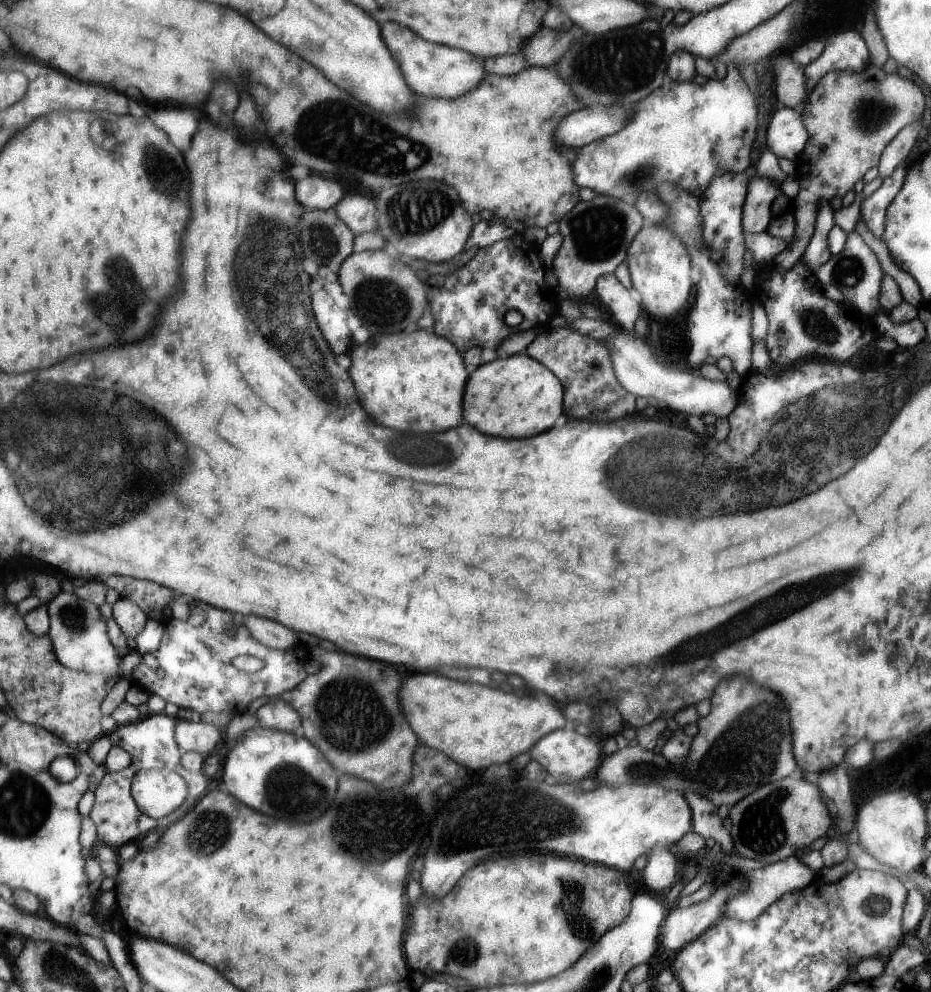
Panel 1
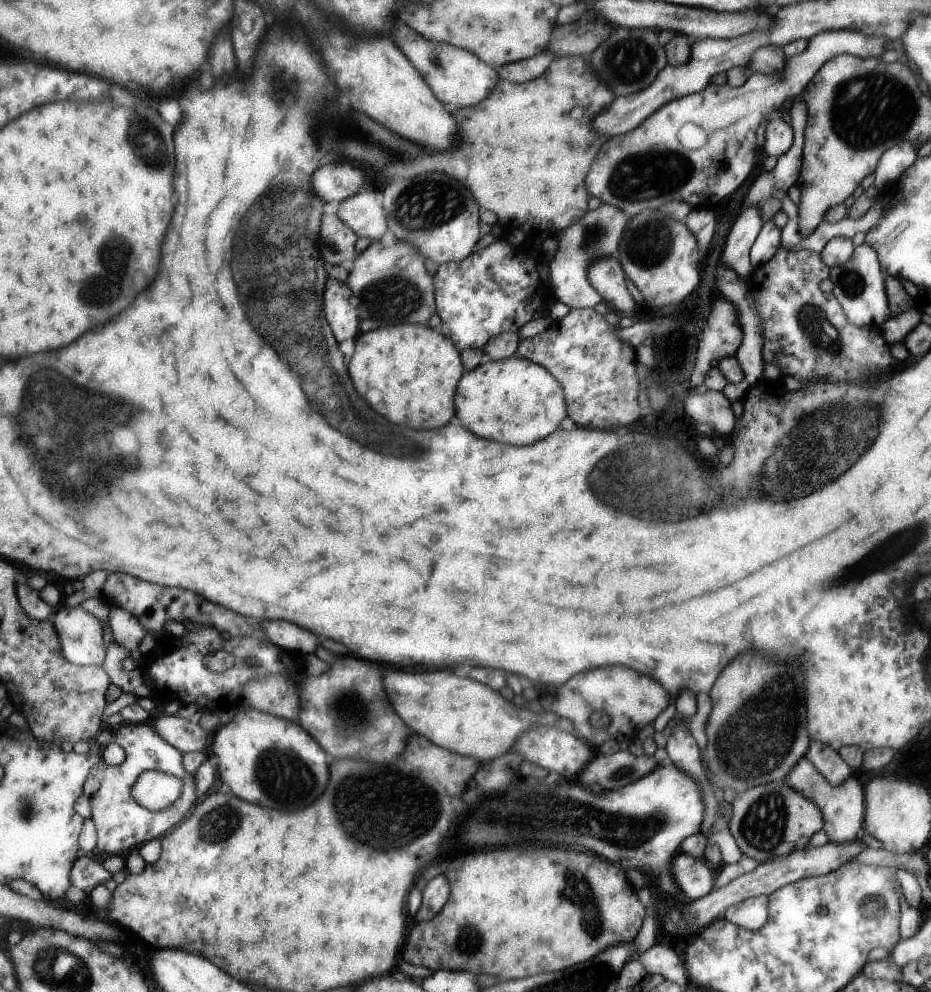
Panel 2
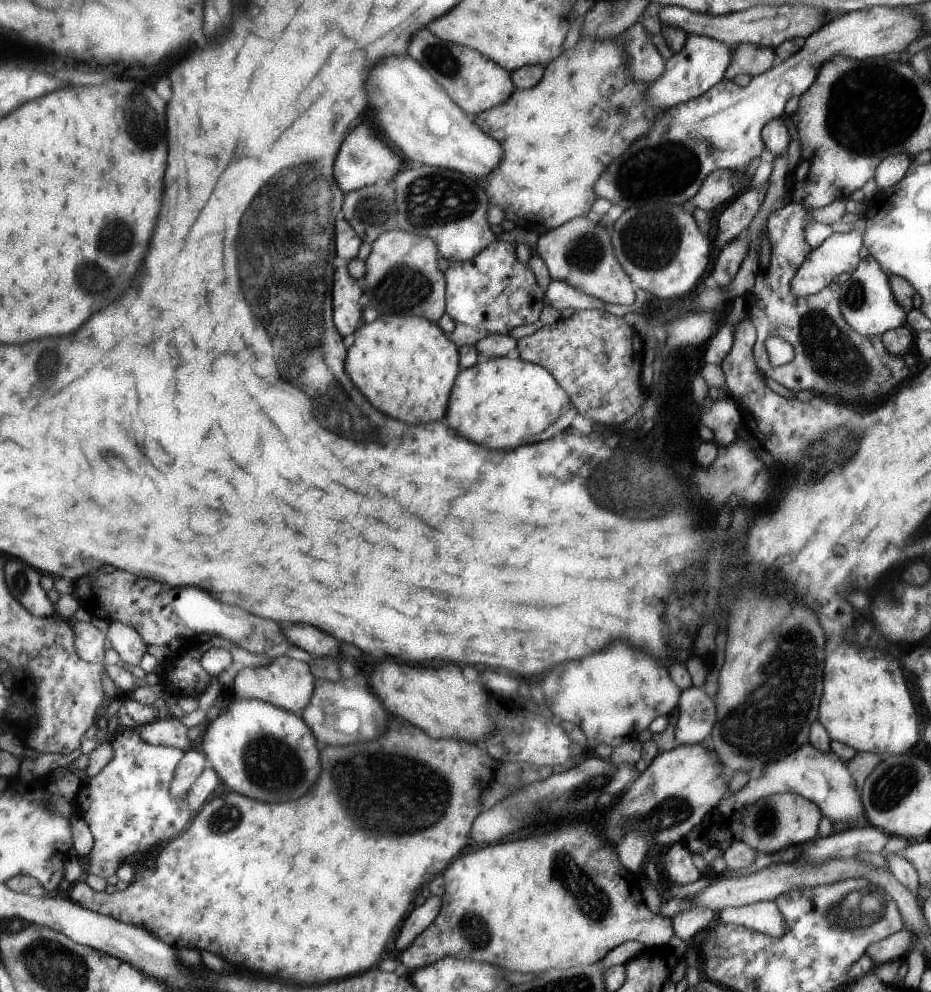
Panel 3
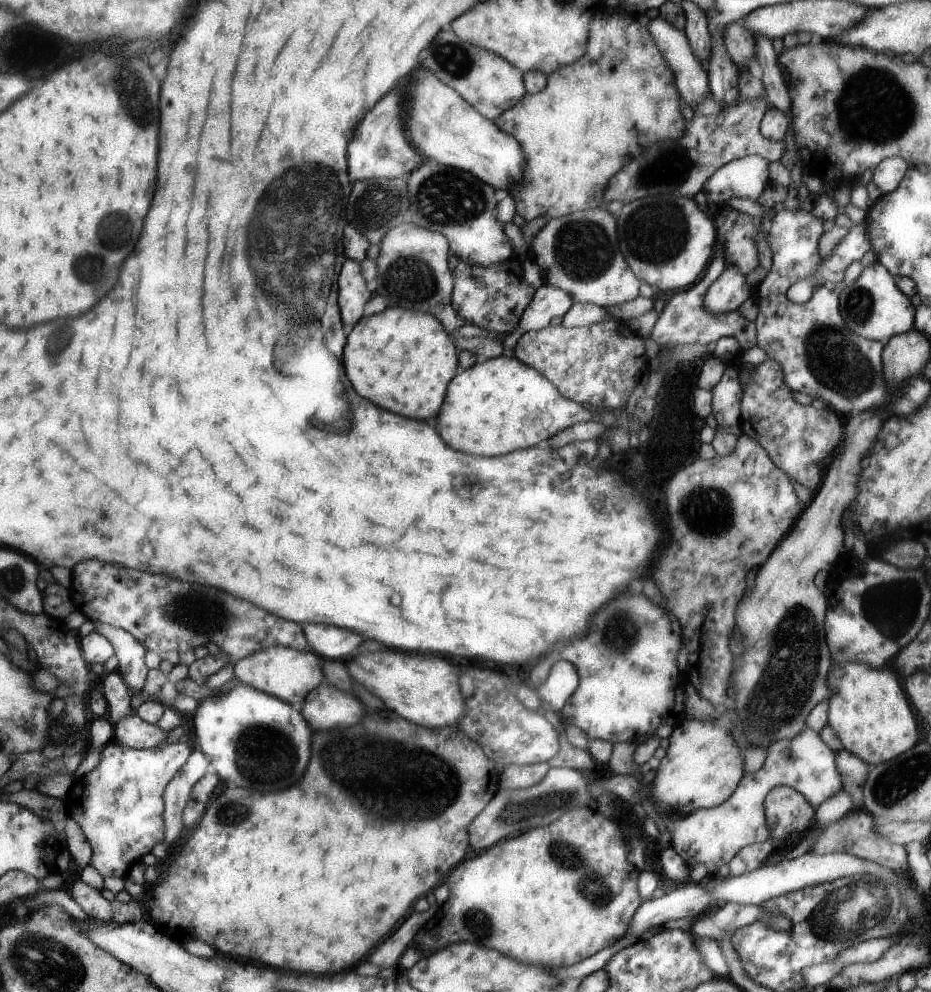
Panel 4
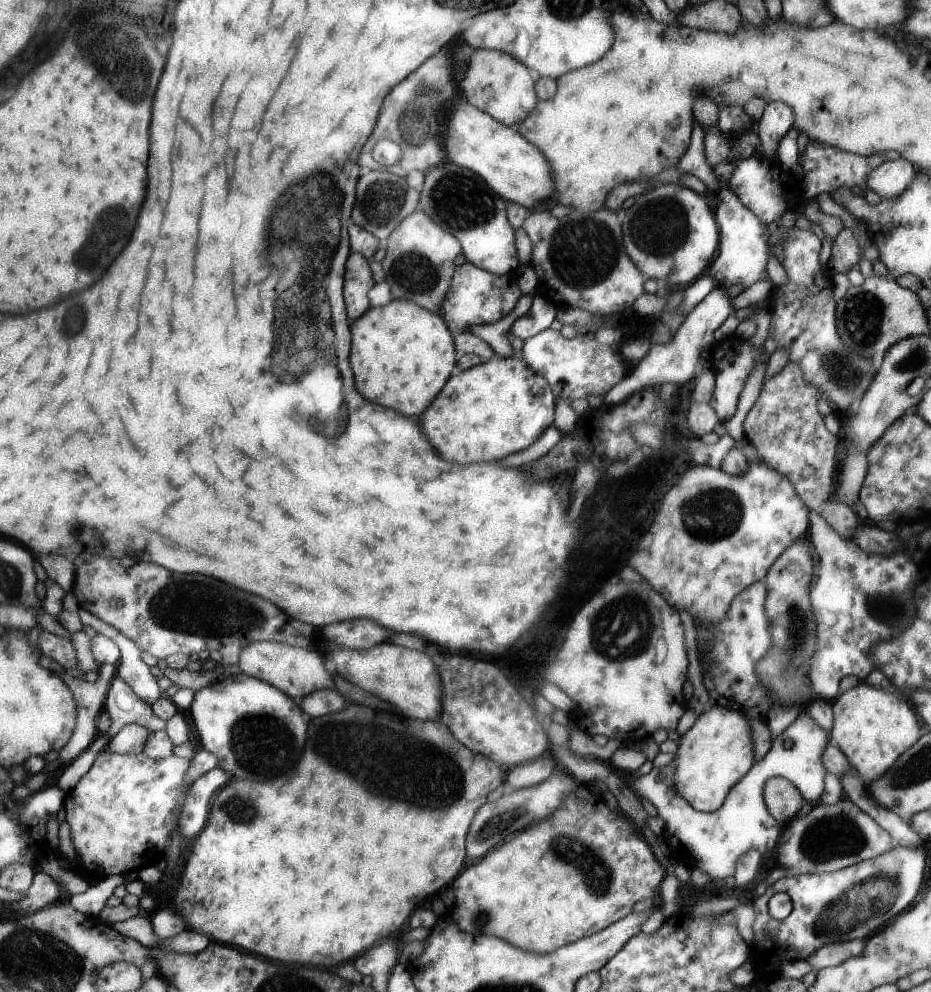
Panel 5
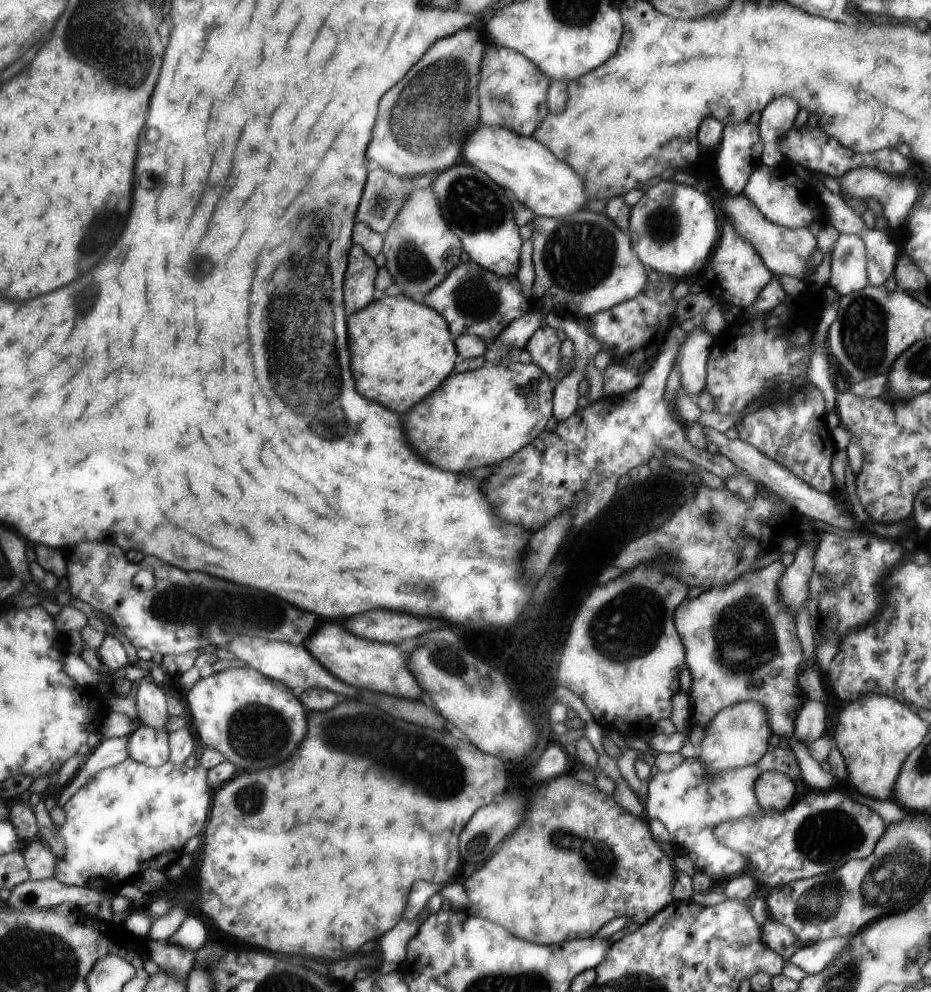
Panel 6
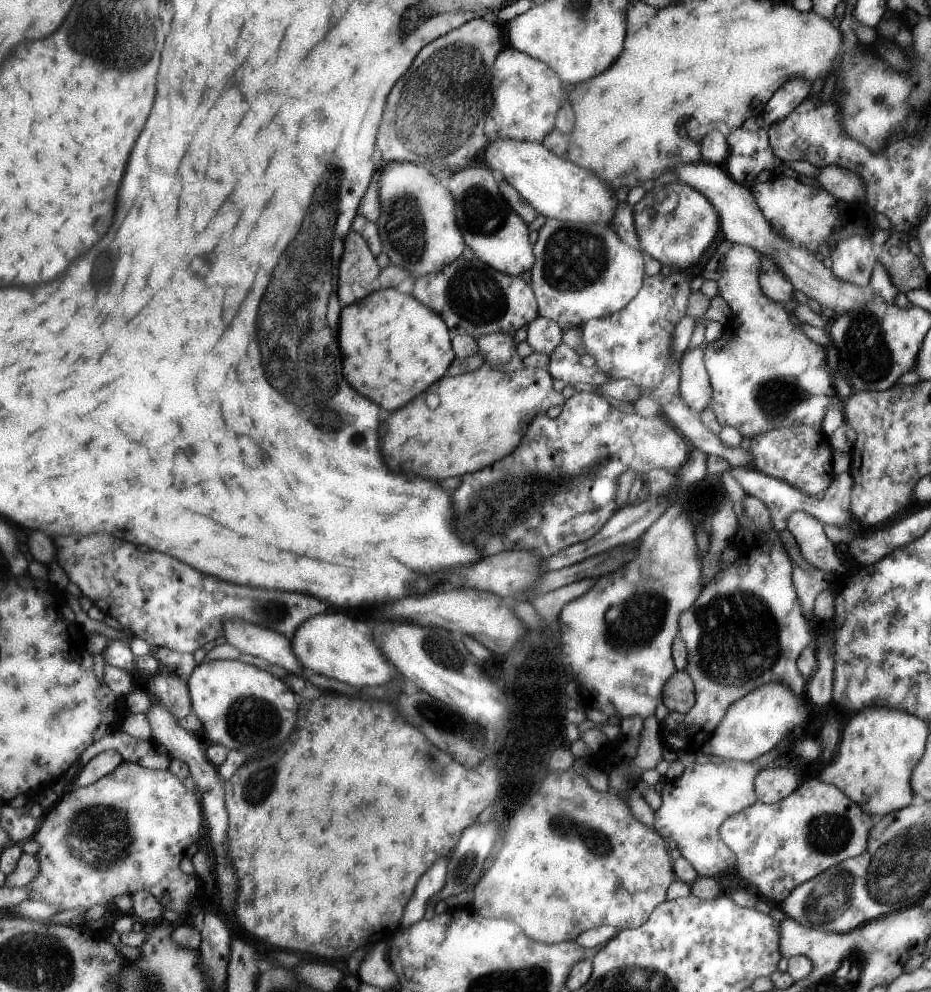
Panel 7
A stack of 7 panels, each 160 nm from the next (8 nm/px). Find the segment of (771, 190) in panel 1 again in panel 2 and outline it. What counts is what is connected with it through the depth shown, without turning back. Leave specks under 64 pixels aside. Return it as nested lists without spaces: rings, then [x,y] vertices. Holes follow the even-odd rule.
[[[757,204],[740,210],[724,240],[719,258],[721,265],[734,270],[738,276],[746,281],[749,279],[750,272],[754,269],[749,260],[748,252],[762,227],[759,207],[760,204]]]

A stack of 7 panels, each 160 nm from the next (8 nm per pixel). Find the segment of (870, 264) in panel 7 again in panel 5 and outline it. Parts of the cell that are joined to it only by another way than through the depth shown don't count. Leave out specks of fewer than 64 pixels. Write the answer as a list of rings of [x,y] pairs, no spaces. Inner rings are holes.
[[[841,229],[832,240],[831,252],[826,263],[829,273],[847,273],[856,268],[859,259],[859,246],[850,230]]]

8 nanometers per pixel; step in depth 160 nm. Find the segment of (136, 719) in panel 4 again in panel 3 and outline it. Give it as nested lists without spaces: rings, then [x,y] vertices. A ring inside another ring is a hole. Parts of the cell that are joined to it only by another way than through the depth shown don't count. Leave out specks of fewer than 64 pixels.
[[[128,714],[121,716],[117,720],[121,722],[126,729],[138,731],[141,738],[152,745],[165,745],[175,748],[189,750],[189,727],[175,716],[169,716],[167,719],[157,719],[149,724],[138,724]]]

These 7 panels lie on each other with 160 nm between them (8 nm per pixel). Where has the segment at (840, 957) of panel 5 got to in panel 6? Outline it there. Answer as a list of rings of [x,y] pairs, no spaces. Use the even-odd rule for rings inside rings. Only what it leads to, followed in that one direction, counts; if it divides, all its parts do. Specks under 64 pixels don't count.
[[[835,936],[826,940],[816,941],[810,946],[795,950],[788,962],[805,972],[806,975],[813,975],[824,970],[824,967],[833,962],[837,952],[845,948],[848,938]]]

